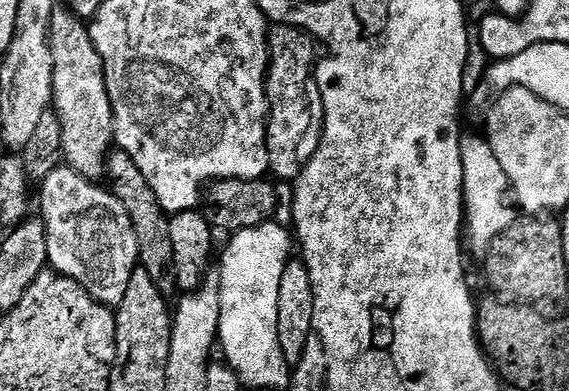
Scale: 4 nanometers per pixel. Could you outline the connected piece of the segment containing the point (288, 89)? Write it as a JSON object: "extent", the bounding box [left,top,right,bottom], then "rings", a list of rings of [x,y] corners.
{"extent":[265,23,325,180],"rings":[[[285,23],[270,26],[269,77],[265,83],[265,91],[269,94],[269,122],[265,144],[274,180],[297,180],[321,144],[325,110],[315,74],[319,62],[316,49],[313,36],[300,27],[288,27]]]}

